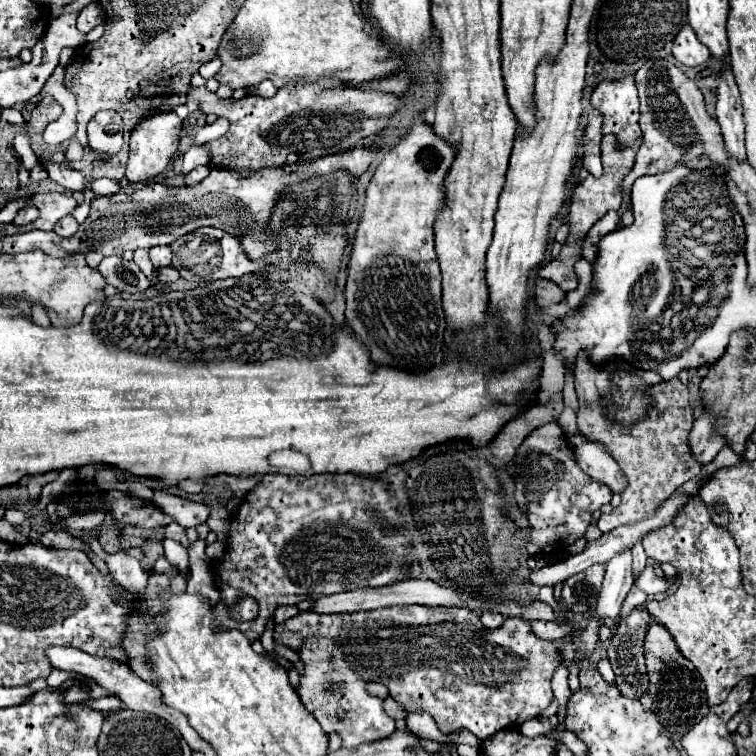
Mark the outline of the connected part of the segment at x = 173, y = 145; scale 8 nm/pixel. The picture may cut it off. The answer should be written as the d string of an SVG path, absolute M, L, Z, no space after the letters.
M174 111L152 115L152 119L144 119L144 123L136 125L130 135L130 159L126 165L126 177L132 183L140 183L160 175L174 157L174 153L178 151L180 129L182 129L182 119Z

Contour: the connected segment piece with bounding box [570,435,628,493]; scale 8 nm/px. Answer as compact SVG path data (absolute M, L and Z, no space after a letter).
M574 435L574 437L570 437L570 445L572 445L578 465L582 467L584 473L588 473L592 479L608 485L614 493L624 491L628 481L624 479L624 473L620 471L616 461L610 457L610 453L604 451L604 447L600 447L600 443L592 443L586 437Z

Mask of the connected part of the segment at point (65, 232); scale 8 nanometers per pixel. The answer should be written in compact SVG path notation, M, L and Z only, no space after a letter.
M66 215L66 217L62 217L62 219L56 223L54 231L56 231L60 237L70 237L70 235L74 235L74 233L78 231L78 221L76 221L72 215Z

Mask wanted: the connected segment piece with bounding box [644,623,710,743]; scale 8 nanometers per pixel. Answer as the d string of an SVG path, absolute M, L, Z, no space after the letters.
M650 623L644 643L644 655L650 679L648 693L654 701L652 711L666 727L668 735L672 735L672 739L678 743L680 735L684 735L684 731L690 731L690 727L694 727L710 711L704 681L700 679L698 671L694 671L692 663L688 663L688 659L678 651L672 635L660 623Z

